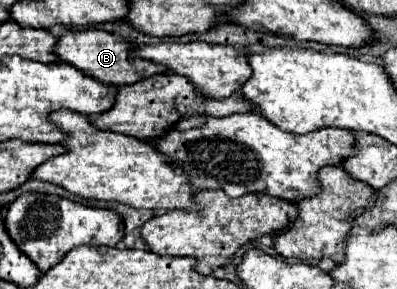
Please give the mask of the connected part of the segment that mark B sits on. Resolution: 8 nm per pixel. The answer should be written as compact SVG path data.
M66 30L54 44L52 52L66 64L72 64L86 76L100 80L102 84L134 84L136 80L148 78L152 74L160 74L160 68L150 60L128 60L130 44L118 34L110 34L104 30Z

